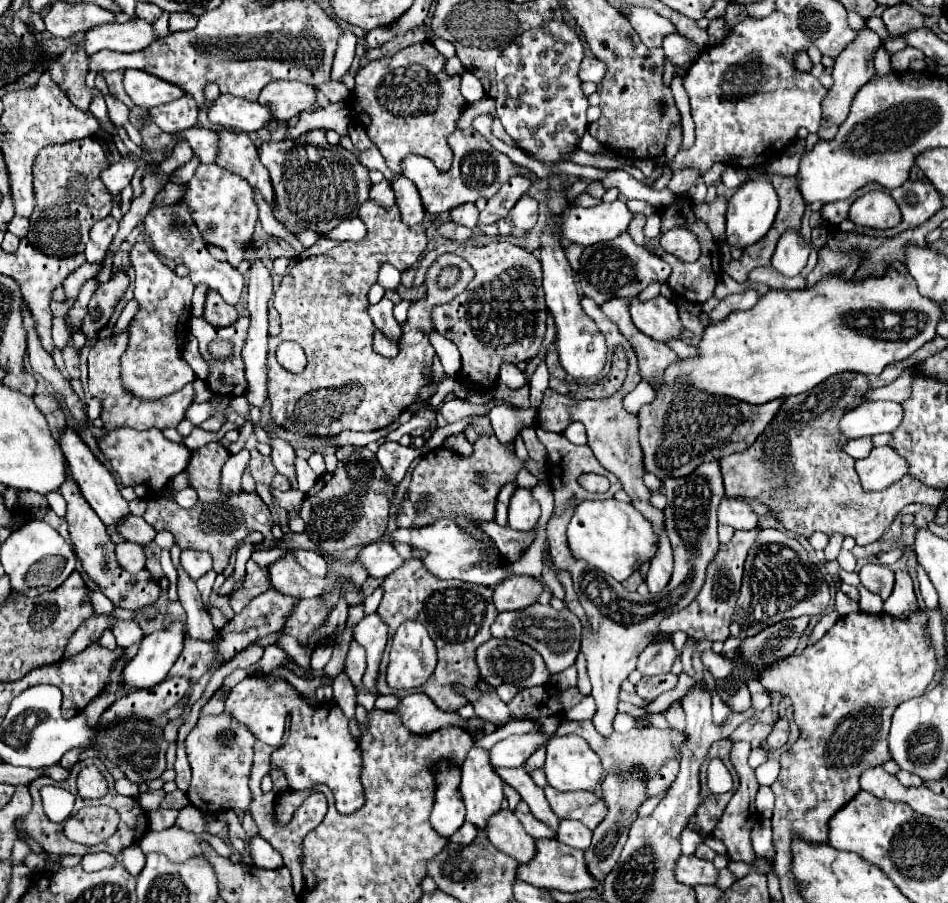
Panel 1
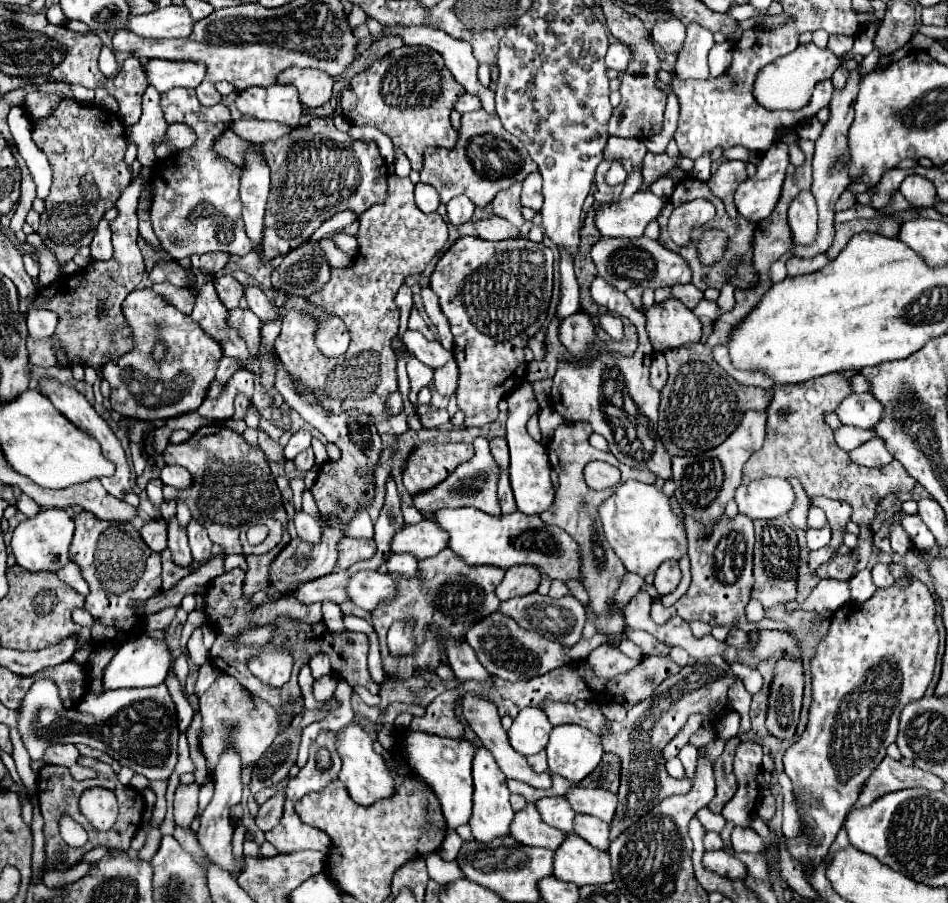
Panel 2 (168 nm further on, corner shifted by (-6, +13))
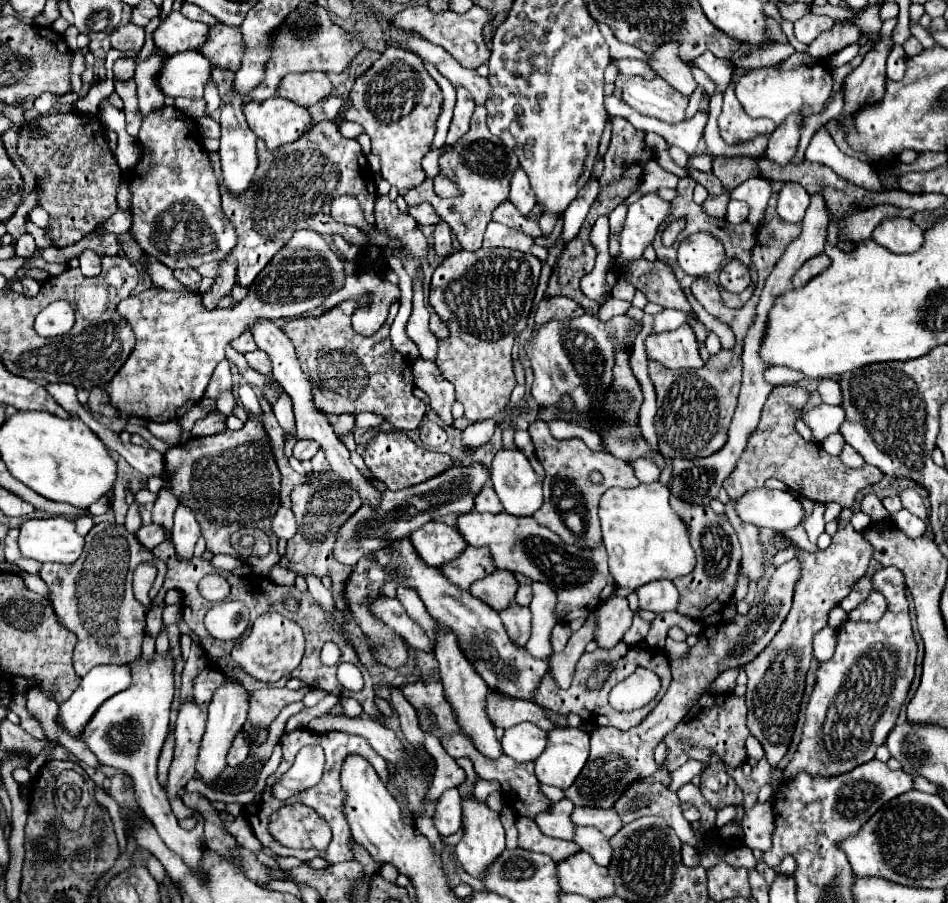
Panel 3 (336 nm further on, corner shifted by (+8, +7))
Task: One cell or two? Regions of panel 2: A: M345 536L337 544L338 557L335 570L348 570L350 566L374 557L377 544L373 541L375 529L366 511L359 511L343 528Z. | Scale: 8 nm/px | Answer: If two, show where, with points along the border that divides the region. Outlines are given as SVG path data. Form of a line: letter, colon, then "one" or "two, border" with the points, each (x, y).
A: two, border (345, 536), (365, 537), (372, 540)

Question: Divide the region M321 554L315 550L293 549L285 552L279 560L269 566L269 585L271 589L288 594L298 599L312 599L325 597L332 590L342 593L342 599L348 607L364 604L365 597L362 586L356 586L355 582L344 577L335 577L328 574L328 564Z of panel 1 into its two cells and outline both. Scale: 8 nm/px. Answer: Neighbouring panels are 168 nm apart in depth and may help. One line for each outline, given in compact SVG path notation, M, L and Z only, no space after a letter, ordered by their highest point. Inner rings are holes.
M293 549L291 551L292 555L295 555L296 561L300 563L300 566L308 570L310 574L314 574L316 577L328 575L327 561L315 550Z
M292 551L285 552L269 566L269 585L271 589L298 599L324 598L332 590L338 590L348 607L364 604L365 601L362 586L356 586L353 580L329 574L316 577L300 566Z

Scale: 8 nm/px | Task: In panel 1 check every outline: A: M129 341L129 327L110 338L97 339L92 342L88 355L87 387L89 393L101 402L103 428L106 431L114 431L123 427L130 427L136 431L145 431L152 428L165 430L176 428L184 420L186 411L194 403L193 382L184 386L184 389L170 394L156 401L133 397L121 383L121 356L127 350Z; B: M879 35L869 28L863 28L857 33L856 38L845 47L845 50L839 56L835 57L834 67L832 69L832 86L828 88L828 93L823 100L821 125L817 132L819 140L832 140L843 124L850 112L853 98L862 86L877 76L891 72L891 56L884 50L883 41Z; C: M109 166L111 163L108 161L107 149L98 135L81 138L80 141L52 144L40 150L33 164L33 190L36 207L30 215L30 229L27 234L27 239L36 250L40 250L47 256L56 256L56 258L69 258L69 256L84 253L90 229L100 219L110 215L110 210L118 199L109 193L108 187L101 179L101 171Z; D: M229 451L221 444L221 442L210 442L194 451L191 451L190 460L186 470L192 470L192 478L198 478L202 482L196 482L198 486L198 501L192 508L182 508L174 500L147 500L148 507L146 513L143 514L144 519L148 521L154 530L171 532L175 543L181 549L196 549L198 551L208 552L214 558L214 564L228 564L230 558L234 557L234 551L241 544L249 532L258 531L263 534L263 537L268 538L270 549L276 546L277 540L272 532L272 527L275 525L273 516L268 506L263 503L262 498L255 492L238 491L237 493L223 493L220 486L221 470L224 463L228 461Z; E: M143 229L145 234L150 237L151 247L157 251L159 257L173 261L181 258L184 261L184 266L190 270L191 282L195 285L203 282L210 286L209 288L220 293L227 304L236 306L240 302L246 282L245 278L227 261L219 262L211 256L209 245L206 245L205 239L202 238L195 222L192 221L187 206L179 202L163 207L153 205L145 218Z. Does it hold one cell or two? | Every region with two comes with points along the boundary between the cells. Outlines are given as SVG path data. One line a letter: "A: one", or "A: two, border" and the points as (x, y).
A: one
B: two, border (881, 45), (875, 50), (872, 57), (877, 75)
C: one
D: one
E: one

